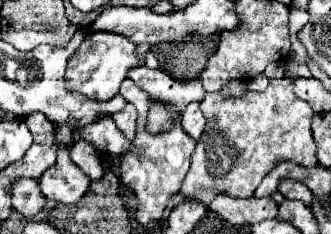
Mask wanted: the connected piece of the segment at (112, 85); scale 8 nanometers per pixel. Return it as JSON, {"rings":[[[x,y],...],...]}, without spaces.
{"rings":[[[90,33],[82,41],[80,49],[70,57],[66,67],[66,89],[82,93],[86,97],[94,97],[94,101],[108,101],[120,89],[120,83],[126,79],[126,71],[130,67],[138,67],[140,59],[134,53],[136,45],[126,37],[116,33]]]}

